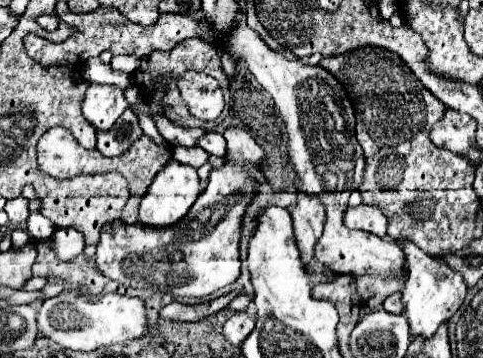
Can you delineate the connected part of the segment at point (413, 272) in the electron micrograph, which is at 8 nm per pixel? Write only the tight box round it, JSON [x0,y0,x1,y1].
[398,242,466,338]

